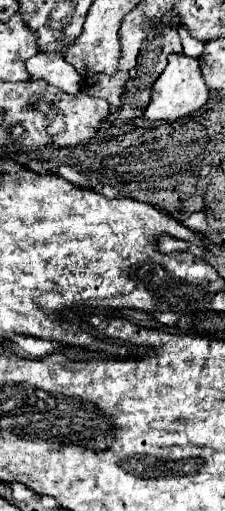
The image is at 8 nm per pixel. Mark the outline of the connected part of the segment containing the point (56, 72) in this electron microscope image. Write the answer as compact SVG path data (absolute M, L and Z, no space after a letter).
M57 52L37 54L35 58L27 60L25 66L27 66L31 80L45 80L47 84L51 84L67 94L77 94L77 90L81 90L83 78Z

